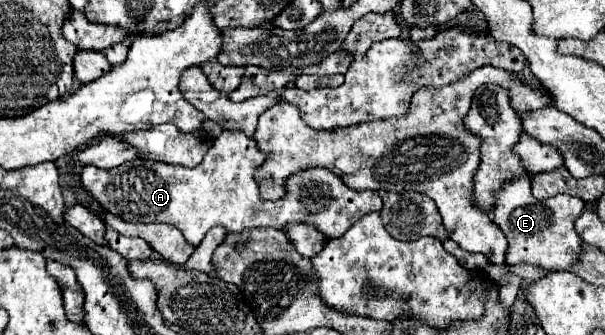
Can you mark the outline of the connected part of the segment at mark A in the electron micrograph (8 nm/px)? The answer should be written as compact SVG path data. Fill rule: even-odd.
M224 130L206 152L204 160L196 168L170 166L156 160L132 160L112 170L100 170L96 166L84 166L82 186L114 216L126 222L162 222L176 226L190 246L200 246L206 232L222 224L228 232L242 232L246 228L278 228L288 222L314 224L326 238L338 238L348 232L362 216L378 212L382 198L372 192L350 190L324 168L312 168L294 174L286 182L286 196L268 202L260 198L254 170L264 162L264 154L256 148L256 142L238 130Z

